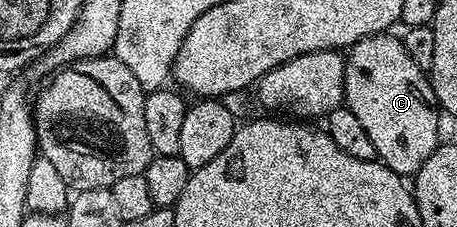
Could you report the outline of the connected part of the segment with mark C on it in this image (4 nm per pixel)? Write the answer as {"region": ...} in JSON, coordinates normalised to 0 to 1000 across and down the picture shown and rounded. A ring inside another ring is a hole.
{"region":[[[821,145],[757,220],[755,476],[772,489],[816,626],[821,683],[875,780],[897,784],[965,630],[965,485],[937,326],[886,225],[871,159]]]}

